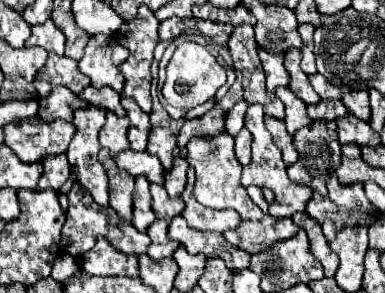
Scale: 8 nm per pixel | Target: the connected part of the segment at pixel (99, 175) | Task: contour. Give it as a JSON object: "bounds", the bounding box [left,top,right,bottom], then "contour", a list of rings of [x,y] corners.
{"bounds":[67,106,109,206],"contour":[[[87,106],[83,110],[75,110],[73,124],[75,124],[77,132],[75,132],[75,136],[69,144],[69,150],[67,150],[67,158],[69,158],[69,164],[73,168],[73,174],[75,174],[77,182],[87,188],[95,202],[100,206],[109,205],[107,170],[105,170],[105,166],[101,164],[101,161],[97,160],[97,154],[101,150],[99,140],[97,140],[97,132],[105,124],[105,114],[107,114],[107,110],[99,108],[99,106]]]}

